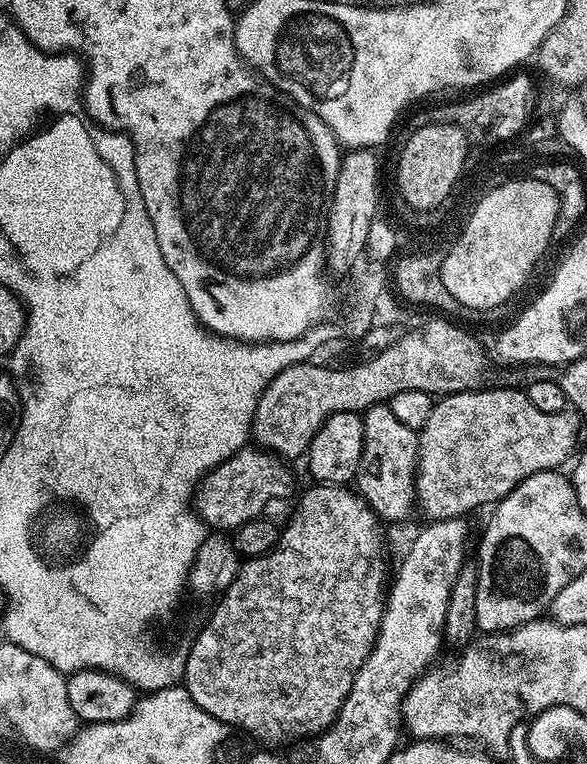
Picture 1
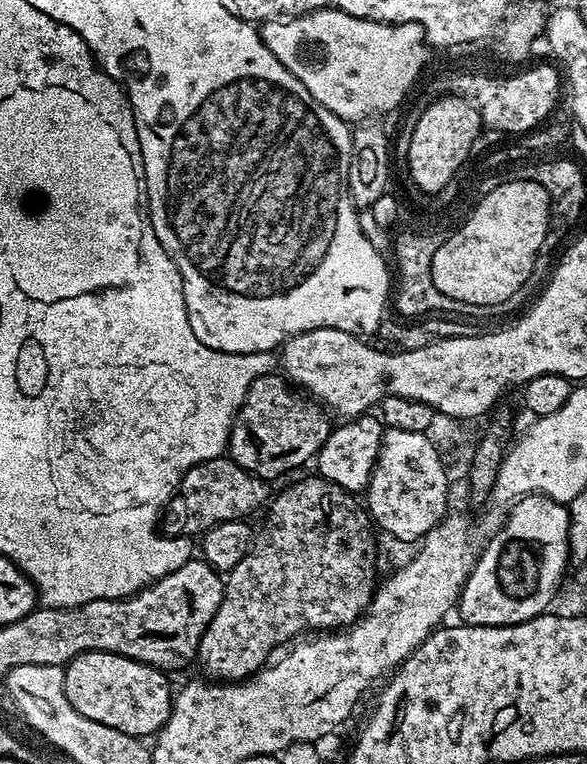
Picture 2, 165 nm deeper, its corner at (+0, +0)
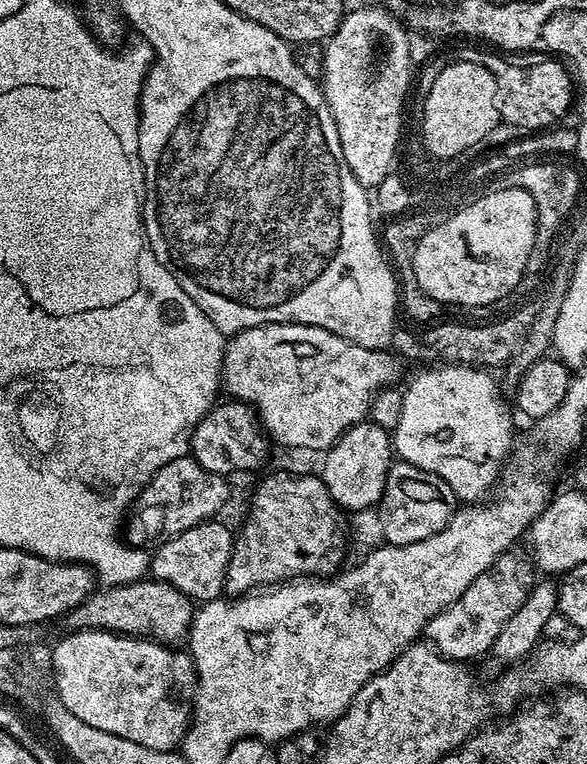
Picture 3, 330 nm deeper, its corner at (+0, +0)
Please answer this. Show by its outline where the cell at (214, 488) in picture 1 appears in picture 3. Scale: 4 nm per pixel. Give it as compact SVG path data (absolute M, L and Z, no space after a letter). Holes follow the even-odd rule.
M191 455L162 466L162 470L158 470L158 474L154 474L152 481L140 491L134 511L127 517L127 543L134 548L144 548L146 544L144 540L163 542L219 517L221 515L219 512L223 510L224 503L228 500L228 482L217 472L198 466L198 462L193 460Z

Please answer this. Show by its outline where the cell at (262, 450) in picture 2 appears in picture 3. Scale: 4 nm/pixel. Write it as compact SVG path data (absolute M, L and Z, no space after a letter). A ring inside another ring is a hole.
M243 402L228 403L232 404L217 403L212 411L203 416L192 429L190 441L190 455L198 462L198 466L223 477L227 477L228 472L235 468L240 472L252 472L255 468L262 467L268 456L268 444L270 445L256 409Z

